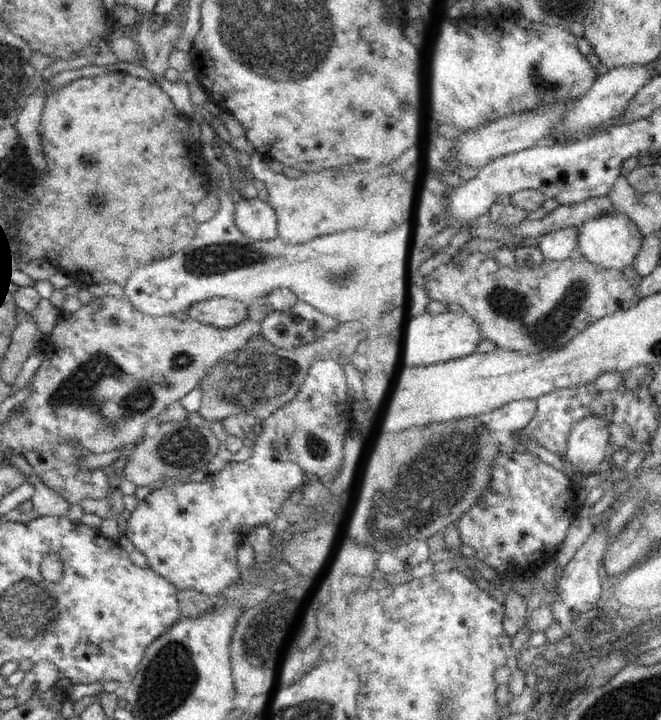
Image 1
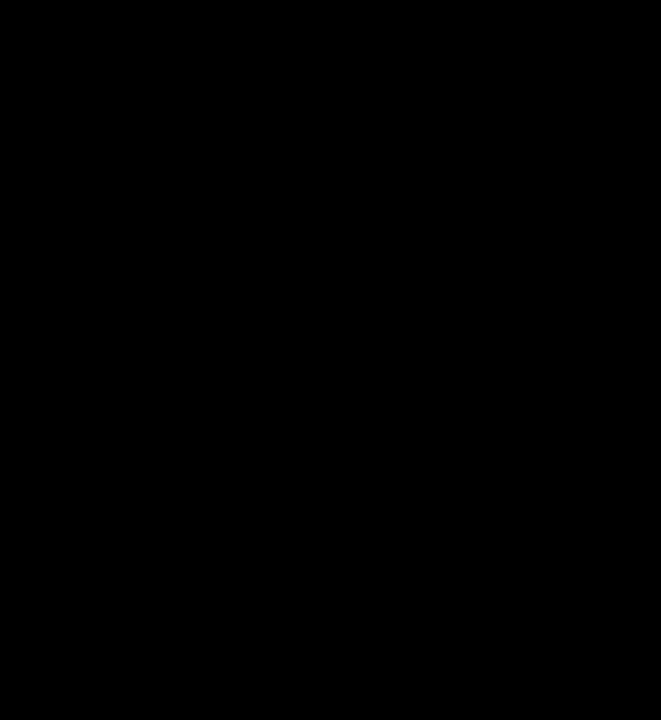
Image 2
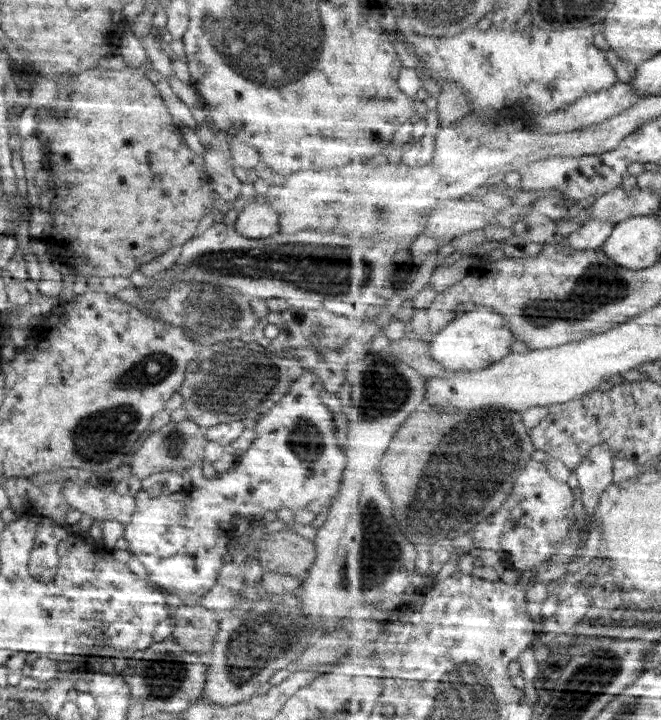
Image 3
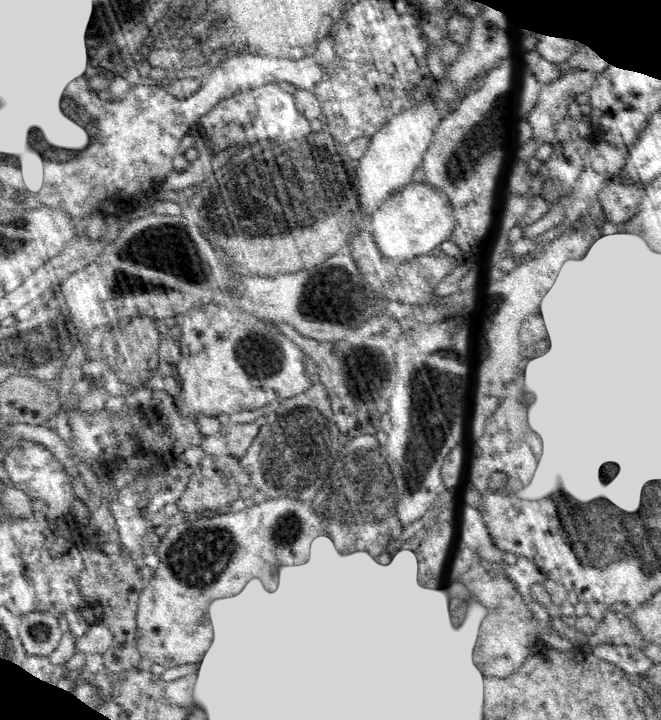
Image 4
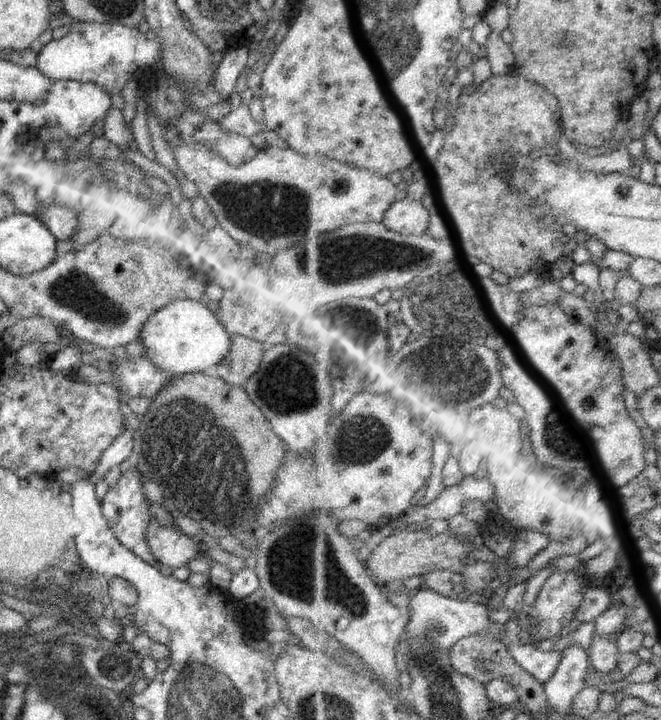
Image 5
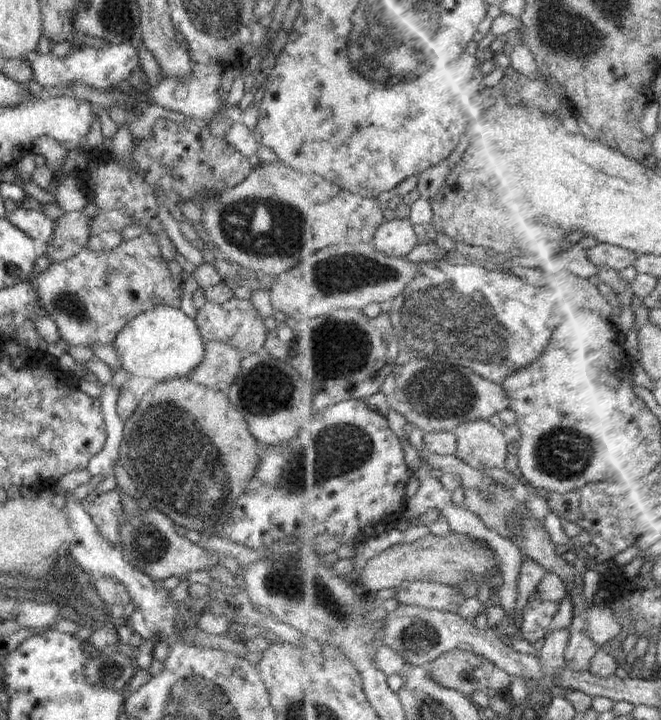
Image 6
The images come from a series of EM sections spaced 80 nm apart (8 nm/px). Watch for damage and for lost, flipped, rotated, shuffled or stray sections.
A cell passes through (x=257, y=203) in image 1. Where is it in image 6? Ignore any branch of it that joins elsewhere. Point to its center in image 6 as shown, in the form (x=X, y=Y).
(x=397, y=238)

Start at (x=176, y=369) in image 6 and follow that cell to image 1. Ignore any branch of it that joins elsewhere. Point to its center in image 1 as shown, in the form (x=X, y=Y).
(x=430, y=339)

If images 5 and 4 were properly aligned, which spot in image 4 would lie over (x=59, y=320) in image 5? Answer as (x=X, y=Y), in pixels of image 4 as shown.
(x=475, y=101)

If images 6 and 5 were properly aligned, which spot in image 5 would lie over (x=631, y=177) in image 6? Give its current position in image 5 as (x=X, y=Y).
(x=616, y=185)

